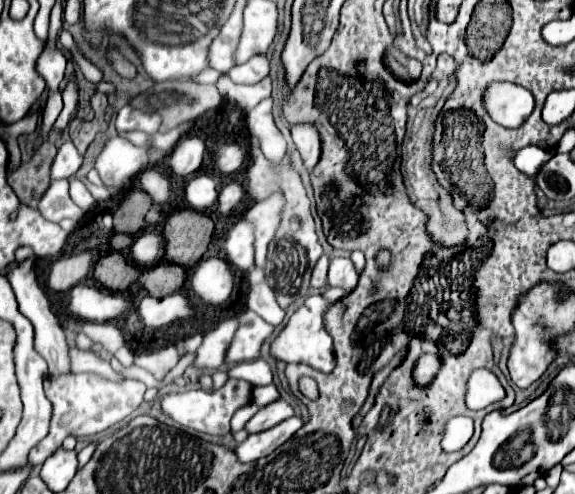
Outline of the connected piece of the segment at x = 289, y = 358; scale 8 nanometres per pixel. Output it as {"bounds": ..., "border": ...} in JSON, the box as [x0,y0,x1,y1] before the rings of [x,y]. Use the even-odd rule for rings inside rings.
{"bounds":[269,296,335,374],"border":[[[309,296],[289,318],[289,322],[285,324],[285,328],[277,334],[277,338],[271,342],[269,354],[275,360],[281,362],[299,362],[299,364],[307,364],[323,374],[329,374],[335,368],[335,354],[333,354],[333,340],[327,334],[325,326],[323,326],[323,312],[327,310],[329,302],[323,296]]]}

